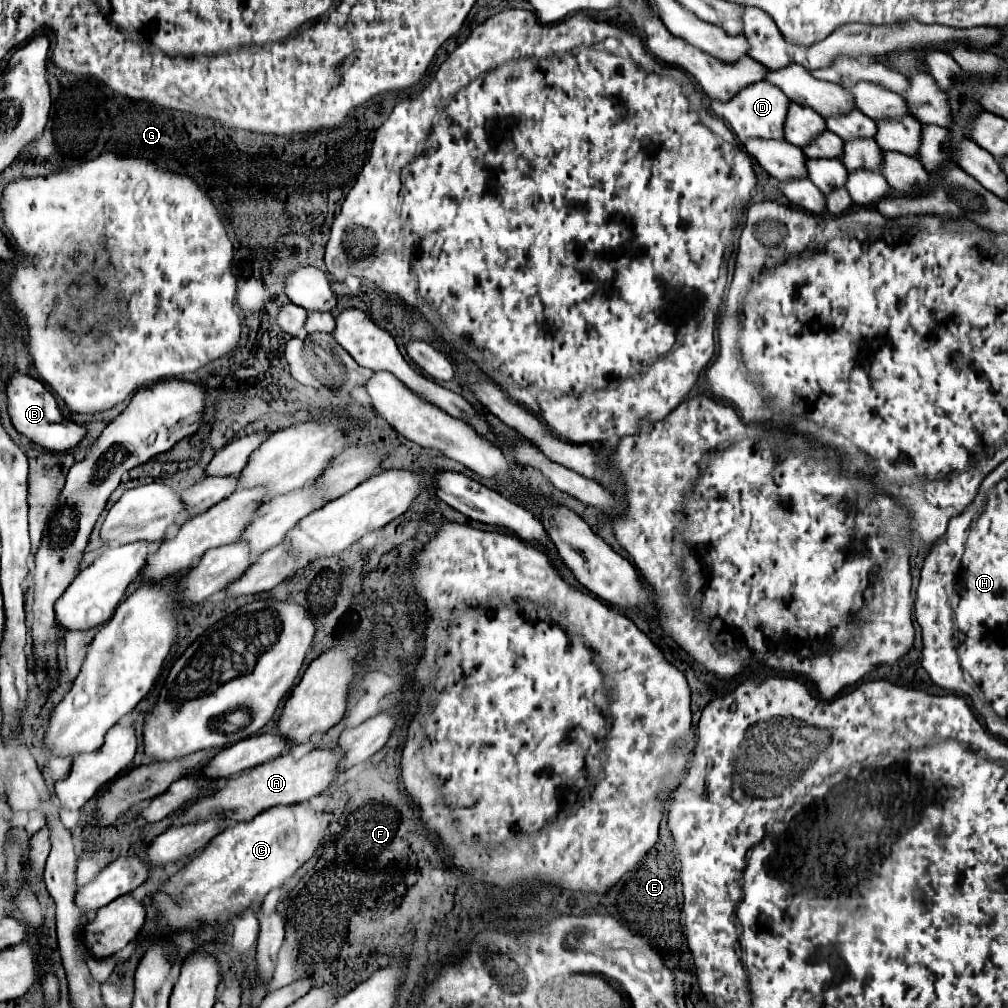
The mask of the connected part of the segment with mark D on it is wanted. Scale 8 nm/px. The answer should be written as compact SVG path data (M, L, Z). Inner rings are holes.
M760 81L754 83L746 89L742 89L734 99L722 103L722 101L712 101L712 111L724 119L732 131L736 133L736 137L740 139L740 143L746 143L748 139L784 139L784 121L786 121L786 107L792 101L782 93L780 87L774 87L772 83Z

